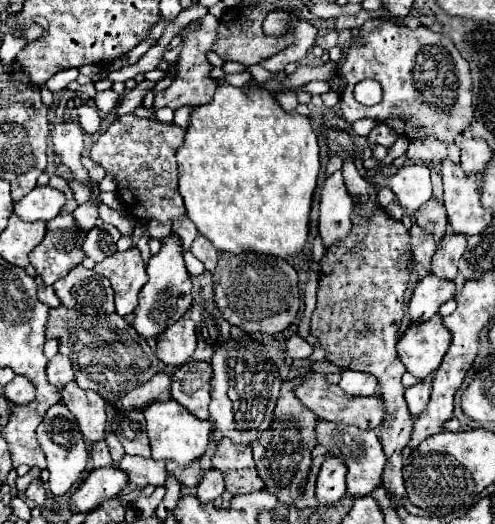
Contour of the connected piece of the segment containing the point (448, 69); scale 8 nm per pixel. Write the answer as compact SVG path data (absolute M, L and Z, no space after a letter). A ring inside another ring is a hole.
M372 18L360 28L362 38L366 40L364 46L350 46L346 52L346 60L340 66L340 74L348 80L346 92L340 94L340 112L348 124L352 120L360 118L372 118L376 122L384 122L390 128L394 128L400 136L406 136L408 140L424 140L428 136L436 136L438 140L456 142L458 136L466 130L466 124L472 122L474 110L472 110L472 80L470 80L470 68L468 62L460 56L454 42L440 34L432 32L426 26L420 26L416 30L410 30L404 24L396 24L388 18ZM366 78L374 78L382 84L382 102L376 106L362 106L354 100L354 86Z

